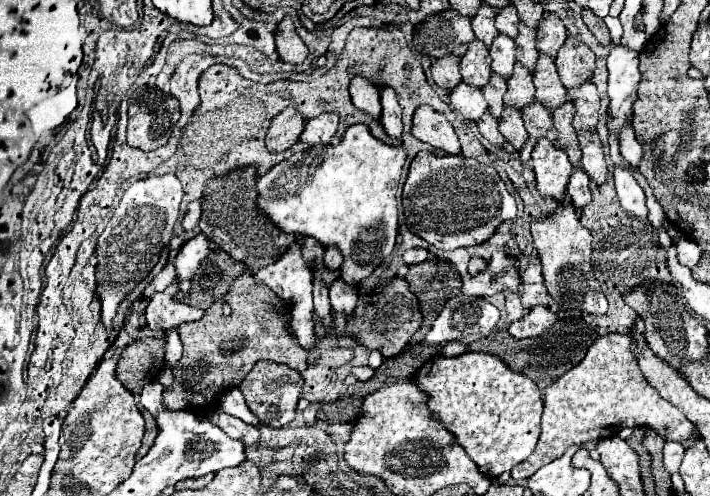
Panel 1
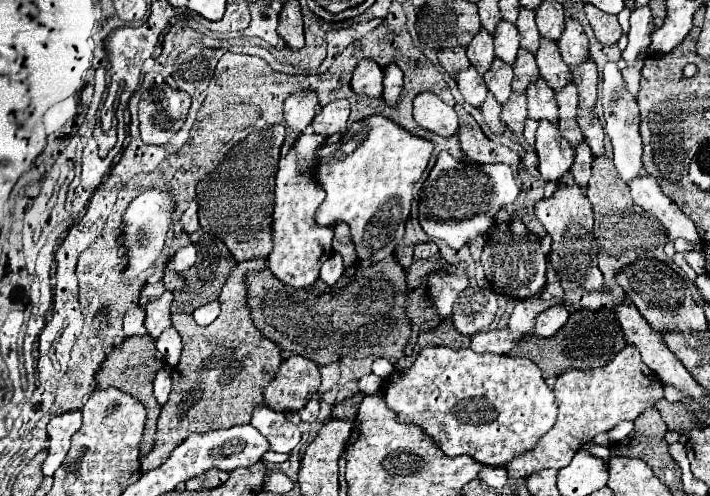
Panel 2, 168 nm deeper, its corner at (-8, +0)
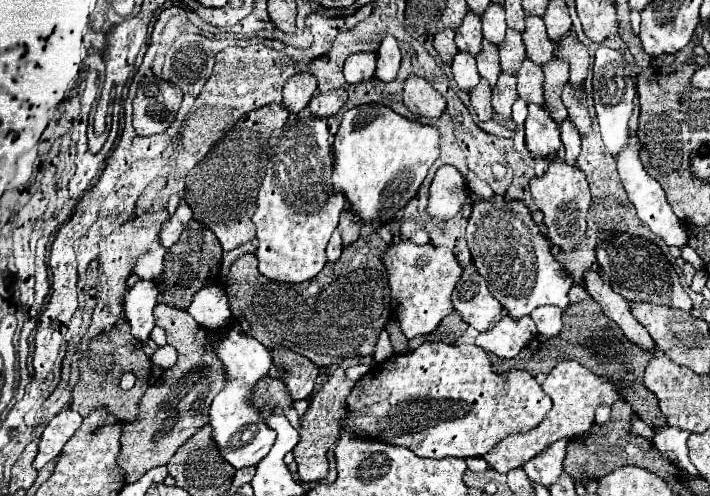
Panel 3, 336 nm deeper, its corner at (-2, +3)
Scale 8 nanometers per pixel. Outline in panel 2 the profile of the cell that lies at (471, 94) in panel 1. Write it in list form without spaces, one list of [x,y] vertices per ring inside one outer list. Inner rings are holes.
[[[468,67],[466,71],[460,71],[458,77],[456,77],[456,83],[458,83],[458,89],[460,89],[462,97],[472,107],[480,107],[486,101],[488,87],[486,87],[484,79],[476,73],[474,67]]]

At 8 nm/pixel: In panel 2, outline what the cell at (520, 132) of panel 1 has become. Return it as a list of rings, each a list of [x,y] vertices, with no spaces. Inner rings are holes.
[[[512,93],[510,99],[508,99],[508,103],[502,107],[502,121],[508,125],[508,129],[516,137],[522,137],[526,117],[528,117],[526,95],[524,93]]]

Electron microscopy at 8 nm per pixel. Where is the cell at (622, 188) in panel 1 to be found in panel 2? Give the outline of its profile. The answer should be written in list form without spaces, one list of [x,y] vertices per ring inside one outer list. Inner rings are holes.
[[[608,63],[602,71],[602,109],[604,109],[604,131],[608,133],[614,147],[614,165],[624,183],[636,179],[642,171],[642,139],[640,139],[640,113],[632,95],[624,87],[624,79],[616,67],[616,63]]]

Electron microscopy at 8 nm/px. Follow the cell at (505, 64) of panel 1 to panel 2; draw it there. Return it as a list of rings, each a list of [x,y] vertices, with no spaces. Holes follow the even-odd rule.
[[[508,21],[498,23],[498,29],[494,33],[494,47],[496,47],[498,59],[502,59],[508,65],[514,63],[516,53],[520,49],[520,35],[512,23],[508,23]]]

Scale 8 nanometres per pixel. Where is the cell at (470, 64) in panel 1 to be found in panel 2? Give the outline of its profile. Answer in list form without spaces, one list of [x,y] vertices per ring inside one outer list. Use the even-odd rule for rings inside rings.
[[[480,29],[478,35],[472,39],[472,43],[468,45],[468,59],[470,59],[470,65],[474,65],[474,69],[480,75],[486,75],[490,71],[496,55],[494,55],[492,35],[486,29]]]

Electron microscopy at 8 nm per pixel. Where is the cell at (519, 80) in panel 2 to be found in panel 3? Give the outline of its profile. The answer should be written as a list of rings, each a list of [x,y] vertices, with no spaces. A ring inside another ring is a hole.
[[[508,28],[504,40],[498,46],[498,50],[500,50],[500,66],[502,66],[502,70],[508,72],[508,74],[516,74],[516,70],[520,68],[520,64],[526,58],[526,48],[522,44],[520,32],[516,32],[514,28]]]

